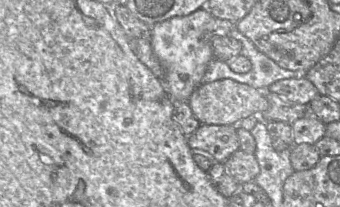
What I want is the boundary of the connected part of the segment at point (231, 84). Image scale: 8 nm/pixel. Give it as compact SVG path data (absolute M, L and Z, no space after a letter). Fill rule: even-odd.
M222 79L201 83L190 96L188 104L200 124L236 126L246 117L264 113L268 108L268 99L264 90L257 90L231 79Z

